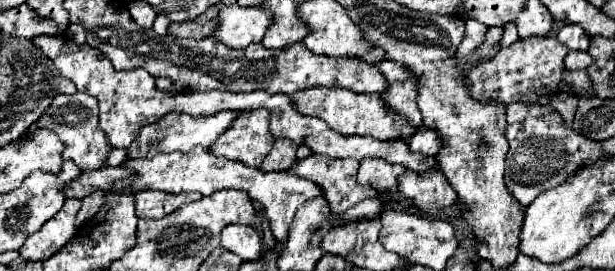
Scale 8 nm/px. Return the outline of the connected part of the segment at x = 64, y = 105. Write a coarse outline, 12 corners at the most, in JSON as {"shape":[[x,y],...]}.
{"shape":[[57,94],[35,128],[59,134],[63,160],[97,170],[111,148],[89,94]]}

